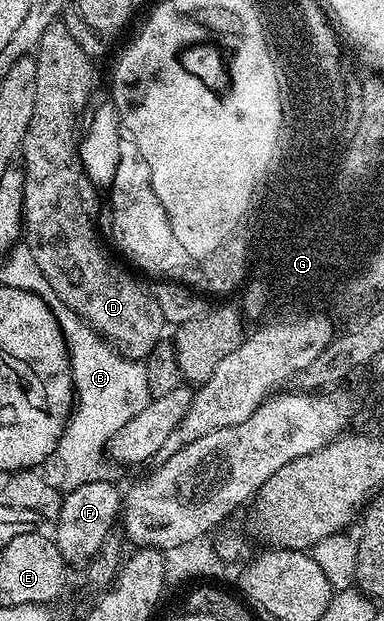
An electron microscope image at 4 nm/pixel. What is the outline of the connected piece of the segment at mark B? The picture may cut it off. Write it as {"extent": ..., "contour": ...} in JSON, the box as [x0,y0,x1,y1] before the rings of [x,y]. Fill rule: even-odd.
{"extent":[53,301,150,488],"contour":[[[58,301],[53,308],[70,351],[75,397],[70,418],[58,442],[56,459],[62,462],[67,488],[100,483],[109,476],[106,474],[111,464],[104,452],[110,446],[110,439],[116,437],[116,433],[120,433],[120,429],[124,429],[124,425],[128,425],[128,421],[132,421],[132,417],[150,403],[148,376],[144,374],[146,365],[137,359],[126,358],[68,305]]]}

